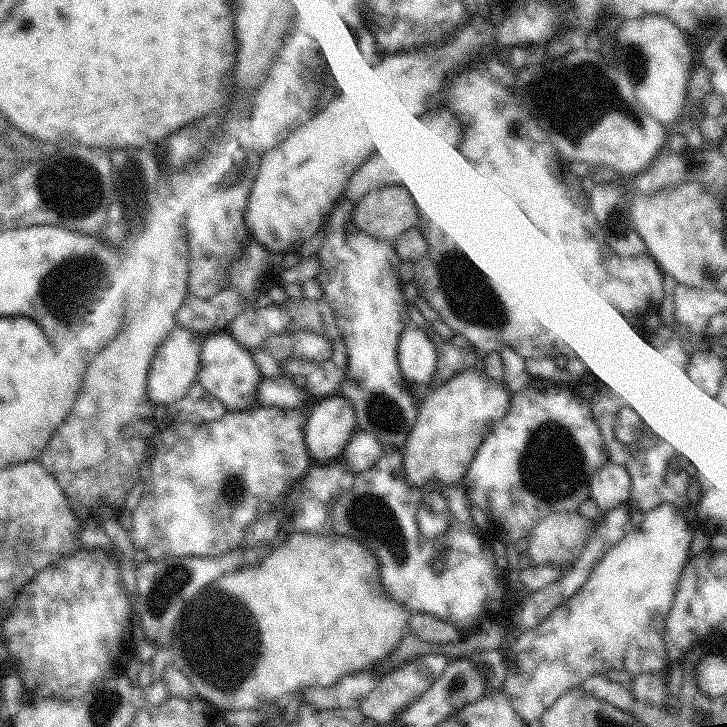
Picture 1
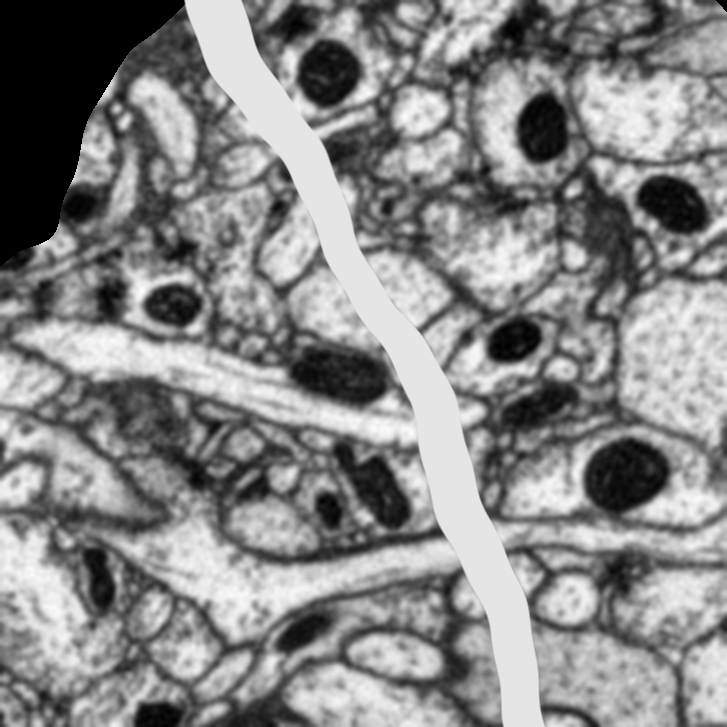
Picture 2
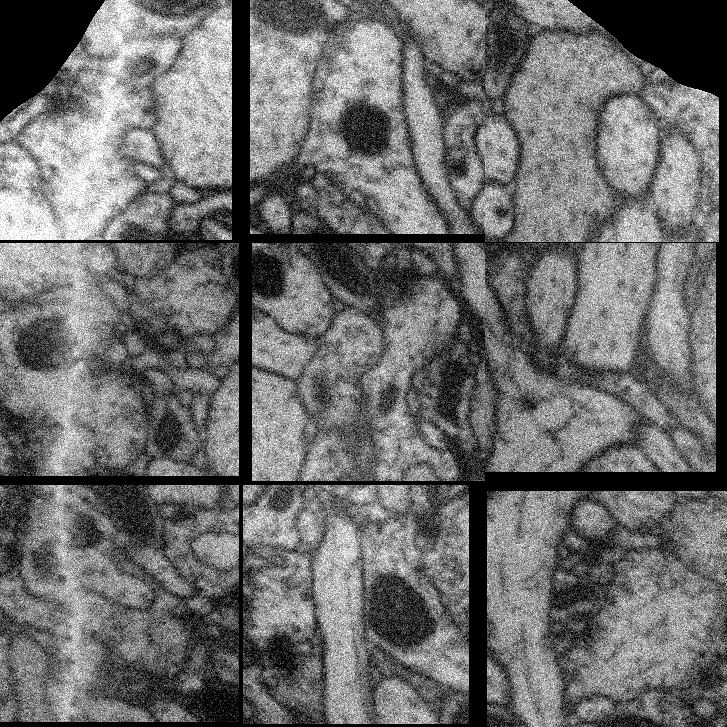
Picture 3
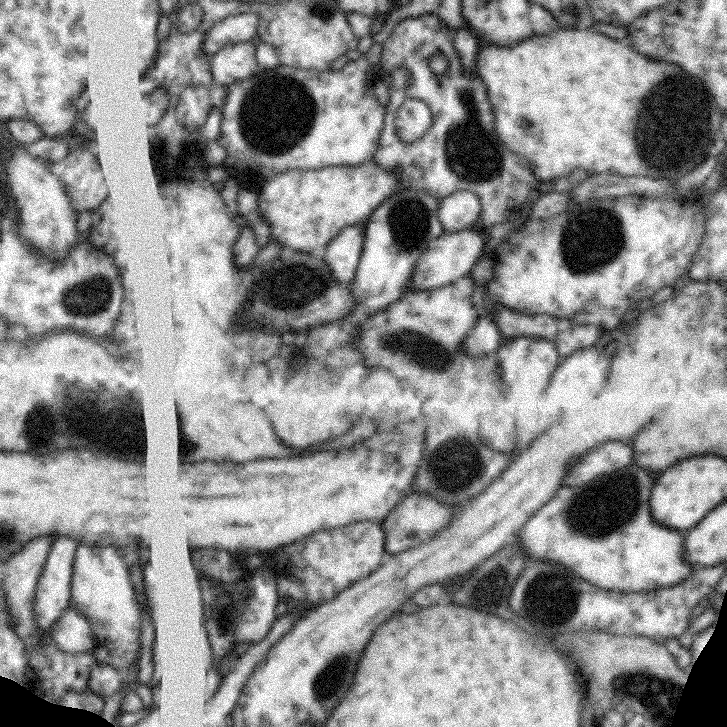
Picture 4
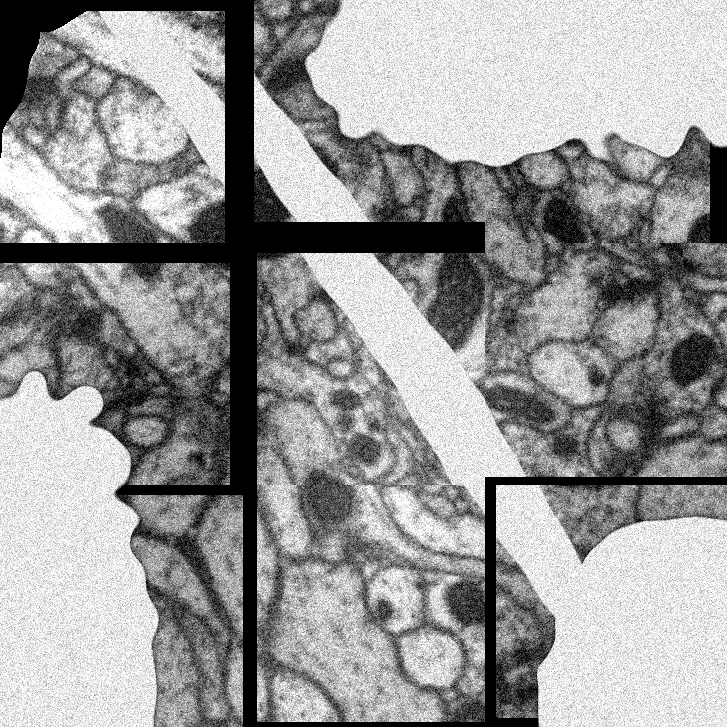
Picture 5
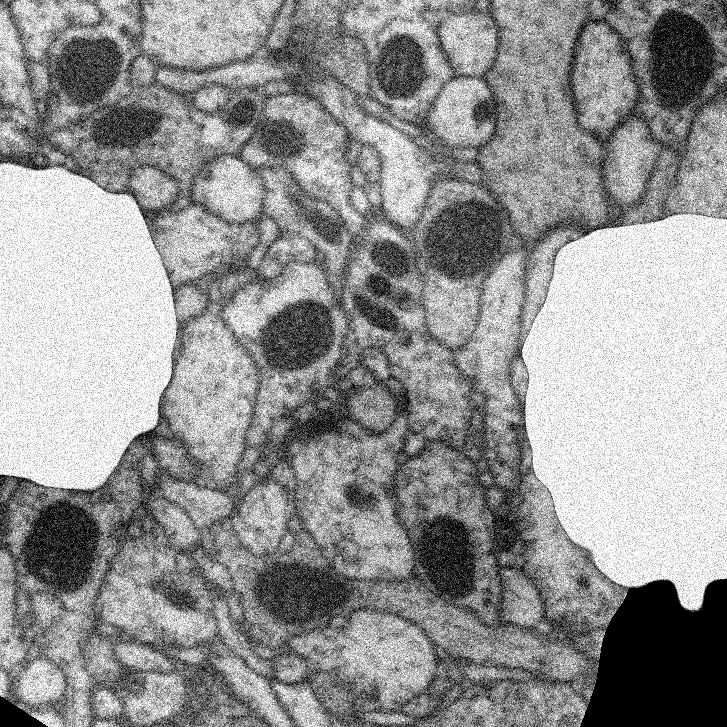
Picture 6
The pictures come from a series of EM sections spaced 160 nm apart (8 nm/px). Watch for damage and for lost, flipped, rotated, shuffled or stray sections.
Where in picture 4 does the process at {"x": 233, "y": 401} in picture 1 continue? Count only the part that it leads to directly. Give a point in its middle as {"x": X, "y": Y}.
{"x": 528, "y": 363}

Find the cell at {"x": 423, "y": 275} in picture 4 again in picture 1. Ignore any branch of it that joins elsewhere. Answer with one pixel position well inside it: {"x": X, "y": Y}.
{"x": 333, "y": 421}

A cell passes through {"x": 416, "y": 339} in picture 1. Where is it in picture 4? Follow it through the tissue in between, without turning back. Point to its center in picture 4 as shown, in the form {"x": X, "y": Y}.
{"x": 343, "y": 254}

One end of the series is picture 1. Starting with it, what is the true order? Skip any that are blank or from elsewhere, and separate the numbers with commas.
1, 4, 2, 3, 5, 6

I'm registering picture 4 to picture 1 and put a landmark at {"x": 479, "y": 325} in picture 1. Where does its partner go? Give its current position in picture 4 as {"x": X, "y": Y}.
{"x": 254, "y": 267}

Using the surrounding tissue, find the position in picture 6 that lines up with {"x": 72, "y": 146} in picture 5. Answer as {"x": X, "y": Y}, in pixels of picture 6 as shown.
{"x": 446, "y": 667}

